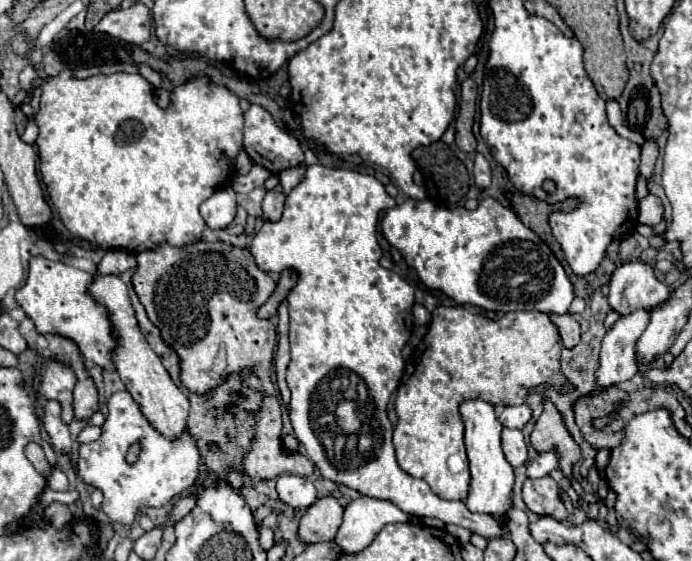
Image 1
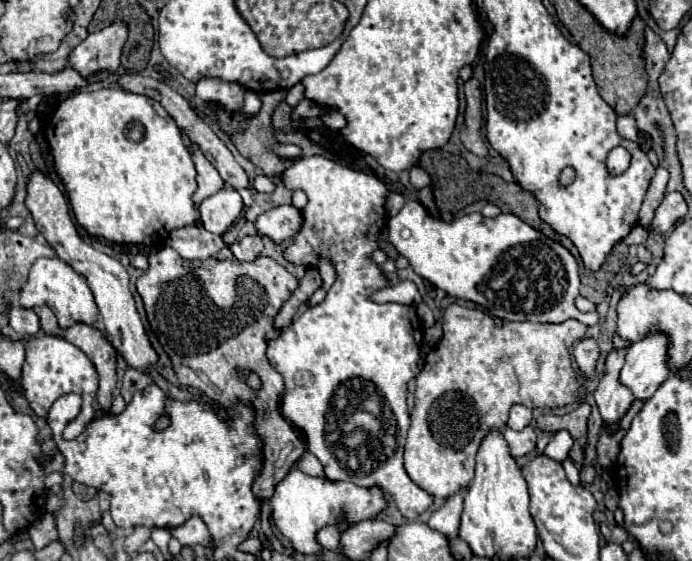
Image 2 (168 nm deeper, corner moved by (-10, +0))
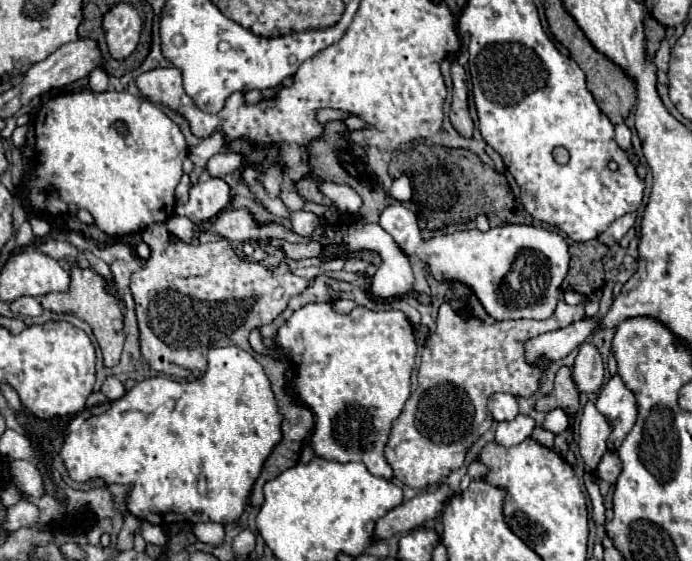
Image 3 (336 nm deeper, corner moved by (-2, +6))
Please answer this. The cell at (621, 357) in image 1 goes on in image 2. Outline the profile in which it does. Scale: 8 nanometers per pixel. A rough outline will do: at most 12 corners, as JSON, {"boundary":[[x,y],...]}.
{"boundary":[[625,350],[605,360],[607,374],[599,382],[595,402],[609,434],[635,400],[619,386]]}

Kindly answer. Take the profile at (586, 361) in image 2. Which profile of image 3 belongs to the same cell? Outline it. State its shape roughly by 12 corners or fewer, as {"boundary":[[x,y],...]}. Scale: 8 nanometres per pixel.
{"boundary":[[593,344],[577,348],[573,382],[579,390],[599,392],[603,362]]}

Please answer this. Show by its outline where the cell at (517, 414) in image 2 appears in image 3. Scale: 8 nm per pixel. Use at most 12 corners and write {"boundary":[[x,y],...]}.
{"boundary":[[493,394],[489,410],[497,422],[519,414],[517,398]]}

